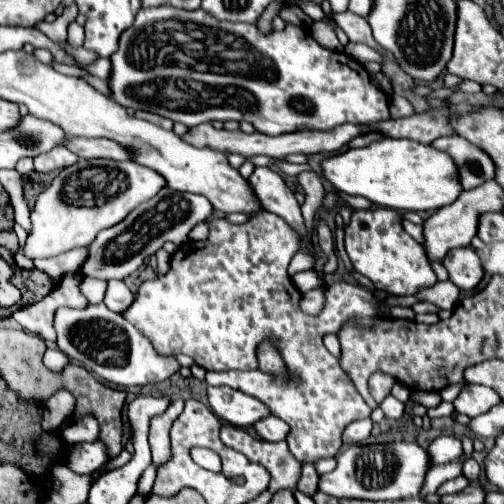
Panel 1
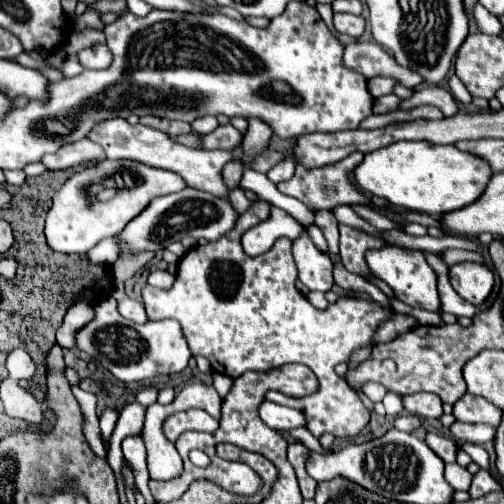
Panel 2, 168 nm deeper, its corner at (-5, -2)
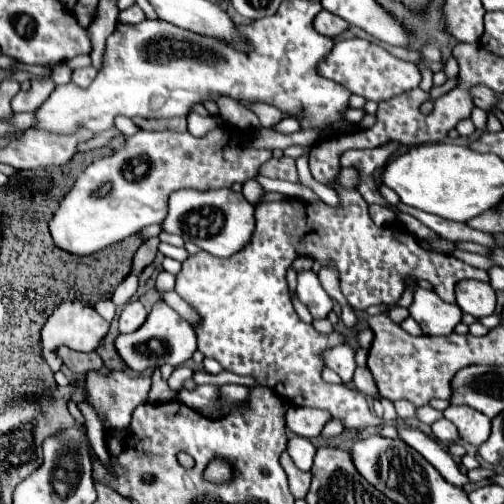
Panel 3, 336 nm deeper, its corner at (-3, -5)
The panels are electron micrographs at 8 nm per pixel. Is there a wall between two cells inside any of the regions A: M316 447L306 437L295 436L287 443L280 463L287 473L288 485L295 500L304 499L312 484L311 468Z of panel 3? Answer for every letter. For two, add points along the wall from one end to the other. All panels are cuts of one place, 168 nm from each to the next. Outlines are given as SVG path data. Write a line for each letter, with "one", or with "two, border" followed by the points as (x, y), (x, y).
A: two, border (287, 451), (287, 454), (297, 467), (309, 472)

